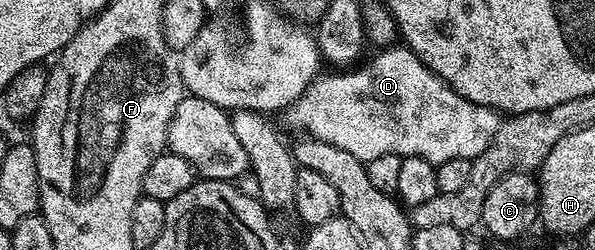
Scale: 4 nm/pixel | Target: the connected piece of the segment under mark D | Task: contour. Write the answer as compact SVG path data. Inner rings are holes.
M391 46L380 52L383 53L380 56L373 57L371 61L368 59L350 70L331 74L335 76L326 76L326 74L316 76L315 81L305 90L305 94L301 94L301 98L297 98L285 109L285 117L287 116L288 122L296 128L296 133L312 136L321 142L329 142L333 146L338 146L341 150L349 150L349 154L353 154L353 158L364 162L378 158L380 154L397 154L402 157L416 156L417 158L425 158L430 164L436 166L449 162L453 158L463 158L472 161L485 150L485 146L489 146L489 142L493 142L493 136L497 134L501 123L500 113L494 112L489 106L477 106L473 102L469 102L469 98L457 94L457 90L450 88L437 73L429 70L429 66L425 66L425 62L421 62L421 58L417 58L417 54L412 52L410 48L406 46Z

